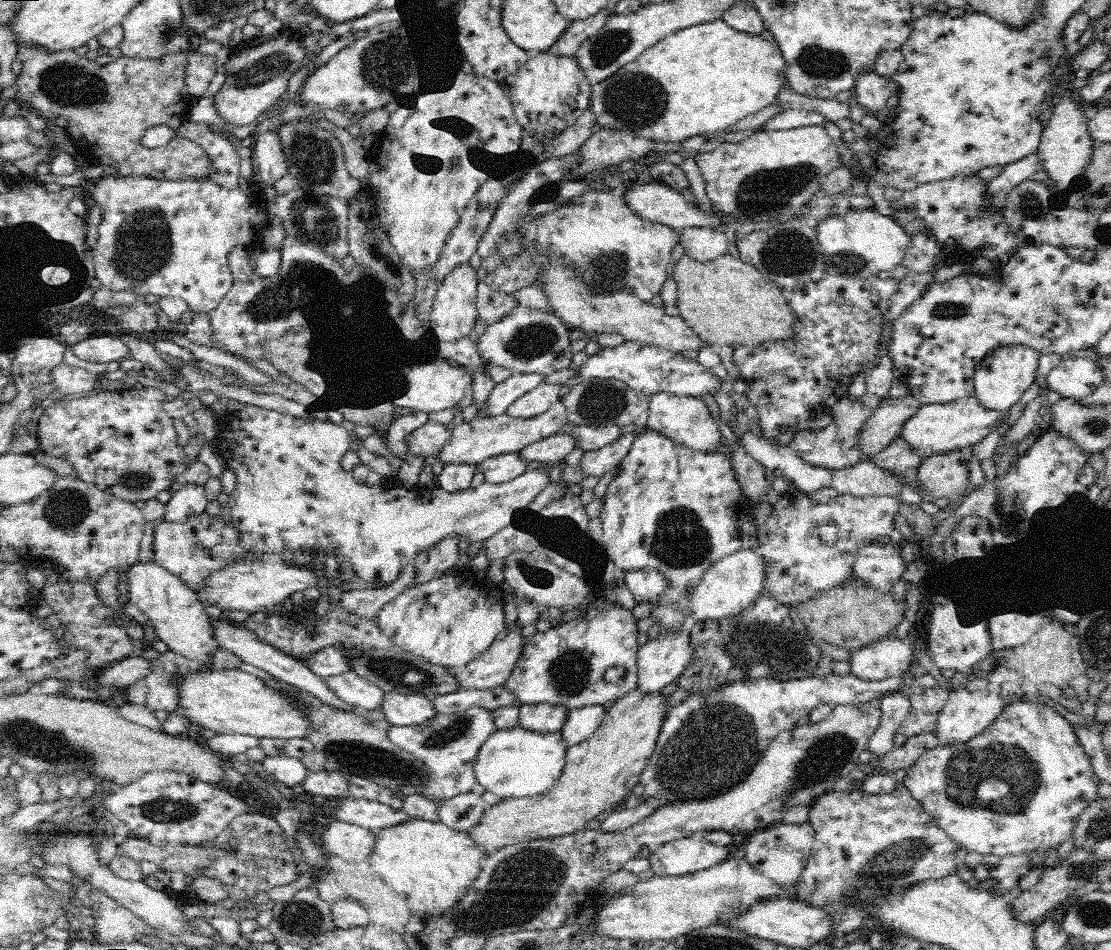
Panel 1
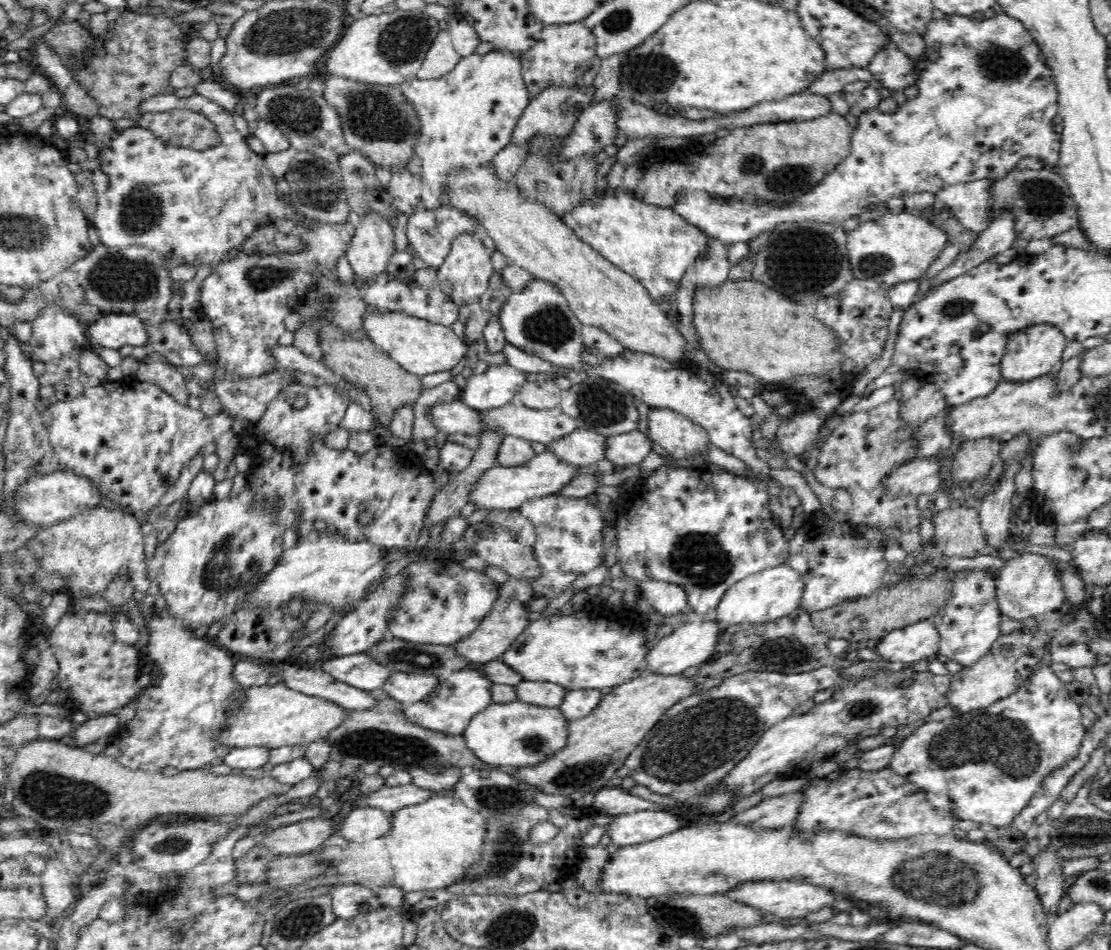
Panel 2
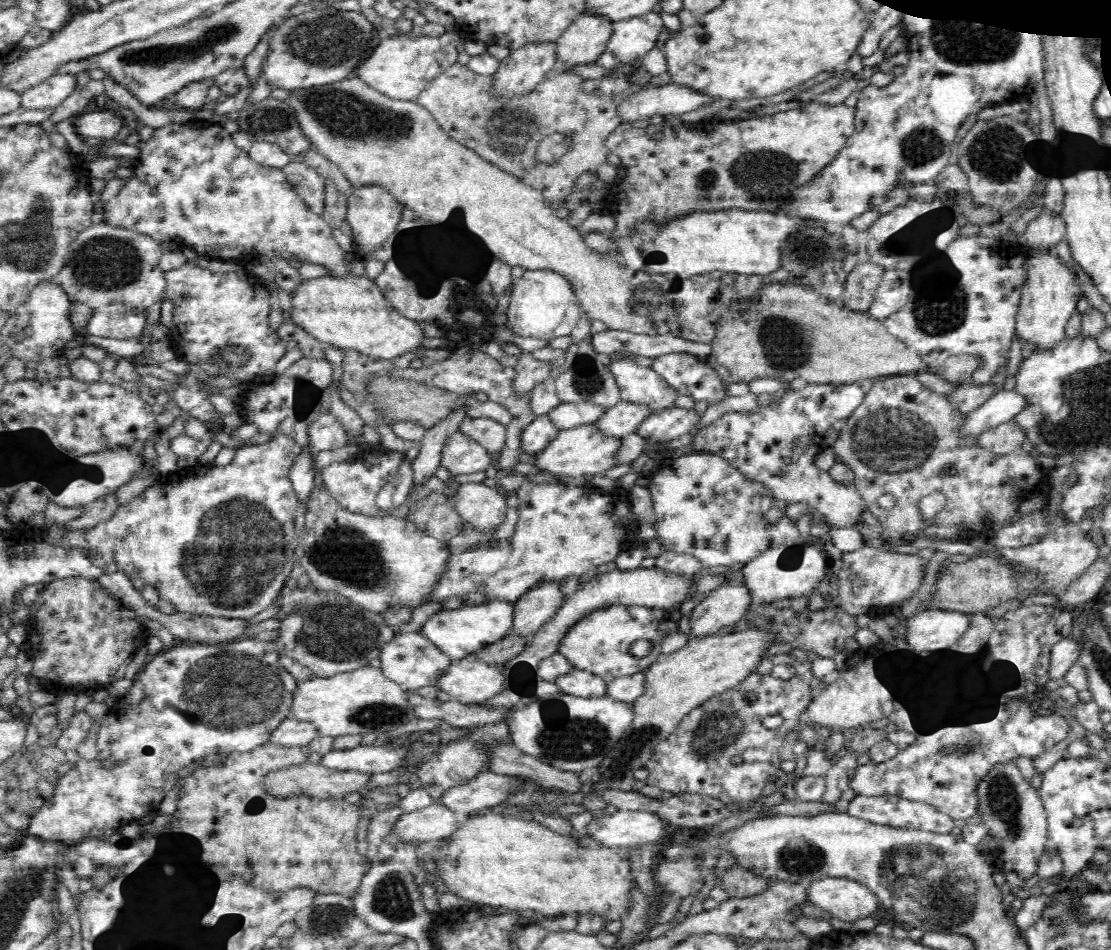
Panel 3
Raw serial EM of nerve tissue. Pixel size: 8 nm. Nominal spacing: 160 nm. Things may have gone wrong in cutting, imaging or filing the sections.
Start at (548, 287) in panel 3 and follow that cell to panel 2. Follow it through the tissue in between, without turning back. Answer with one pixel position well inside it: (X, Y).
(542, 319)

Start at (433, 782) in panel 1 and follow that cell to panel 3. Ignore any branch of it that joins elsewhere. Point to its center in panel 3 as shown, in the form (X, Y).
(651, 587)

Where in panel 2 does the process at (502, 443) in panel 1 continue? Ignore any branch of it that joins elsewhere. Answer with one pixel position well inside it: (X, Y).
(545, 427)

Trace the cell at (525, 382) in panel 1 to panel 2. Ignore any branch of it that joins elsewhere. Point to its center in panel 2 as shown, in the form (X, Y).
(500, 386)

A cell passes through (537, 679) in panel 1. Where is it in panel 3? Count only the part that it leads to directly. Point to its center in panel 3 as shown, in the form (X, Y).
(602, 643)

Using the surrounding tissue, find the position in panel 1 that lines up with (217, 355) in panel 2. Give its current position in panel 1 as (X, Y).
(211, 373)

